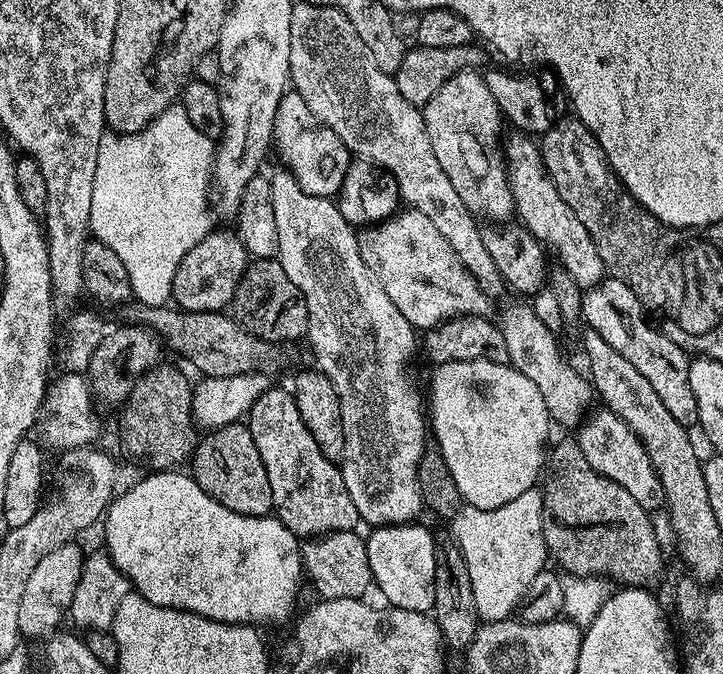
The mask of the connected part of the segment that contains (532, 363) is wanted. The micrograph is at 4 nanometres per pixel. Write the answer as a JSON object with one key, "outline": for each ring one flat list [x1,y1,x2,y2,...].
{"outline":[[527,303,510,305,505,310,504,317,498,320,498,327,506,338,508,363,522,374,526,374,526,378,530,378,534,386,538,386,538,391,546,402,549,417,555,423,557,420,564,428,579,429,593,407,591,404,592,400,594,401,594,389,589,377,583,371,580,373,560,353,560,344,556,341,557,333,551,332,542,322,542,318,538,318,536,311]]}

